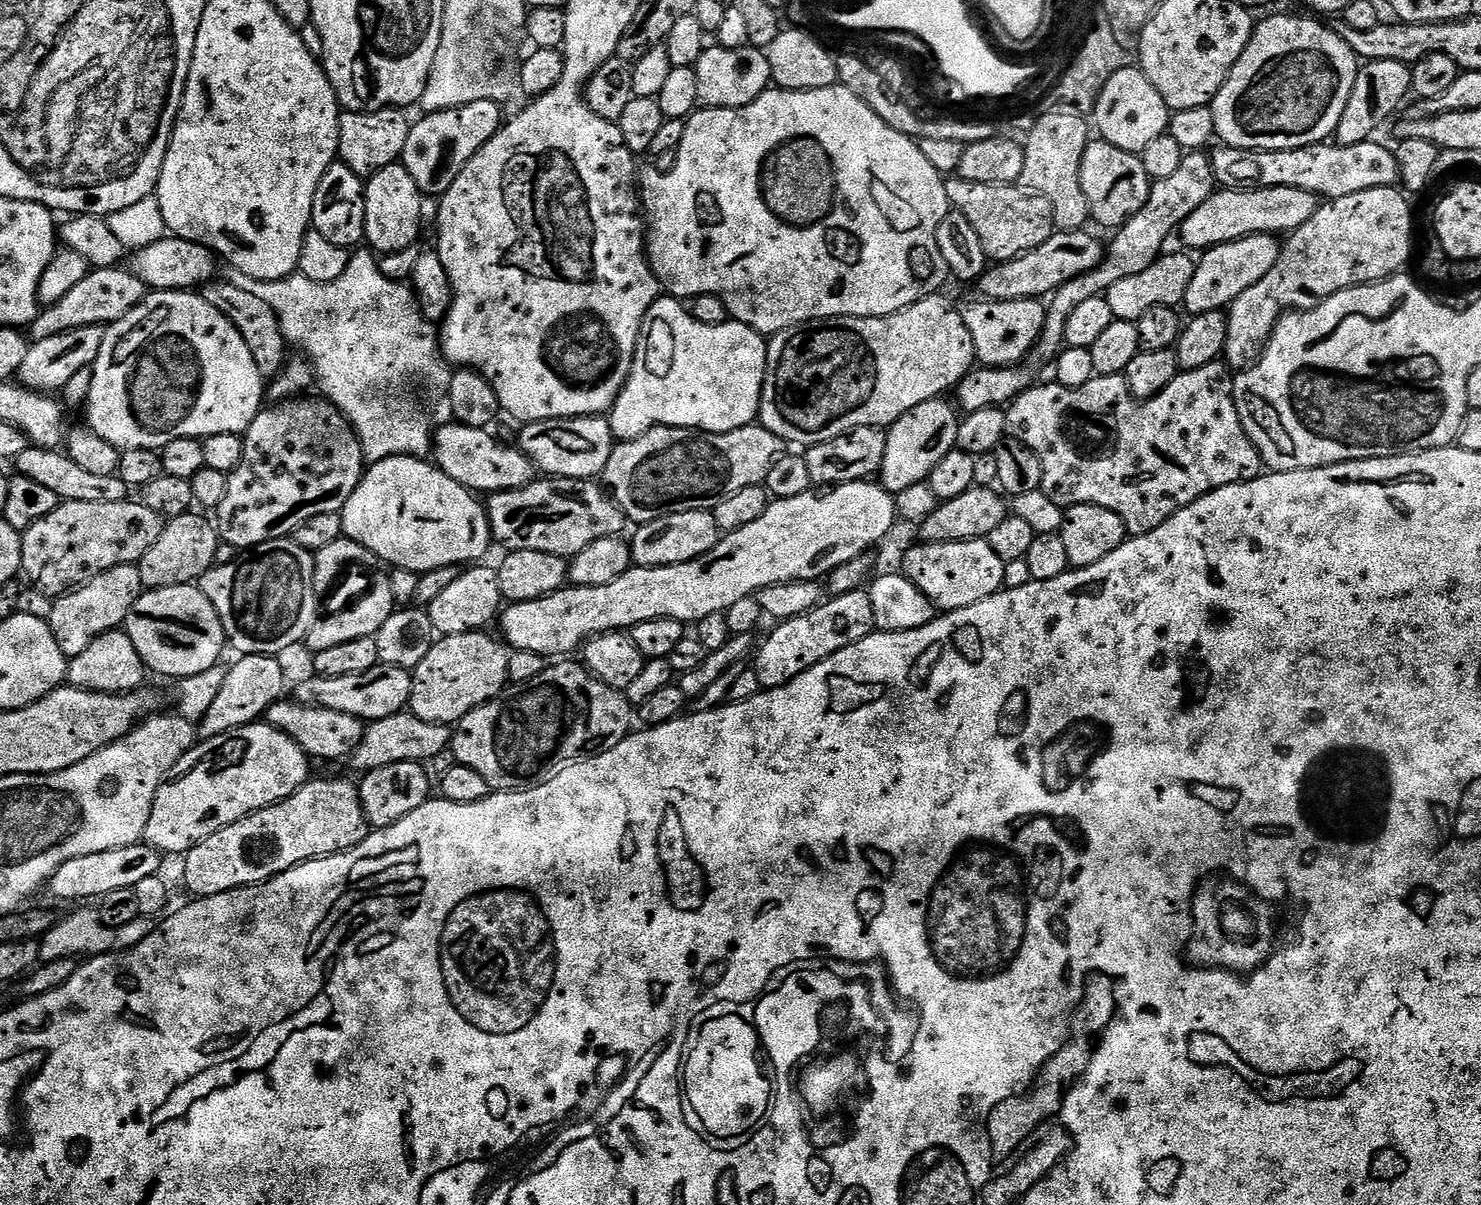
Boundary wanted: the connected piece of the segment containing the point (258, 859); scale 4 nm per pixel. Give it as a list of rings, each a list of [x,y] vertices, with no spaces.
[[[309,779],[290,798],[269,808],[258,810],[198,842],[183,857],[184,884],[193,893],[193,897],[217,896],[235,888],[251,888],[257,884],[265,884],[283,872],[289,872],[295,864],[304,864],[307,860],[321,860],[324,856],[333,856],[339,852],[350,850],[366,839],[370,825],[362,810],[362,798],[359,787],[348,780],[316,780]]]

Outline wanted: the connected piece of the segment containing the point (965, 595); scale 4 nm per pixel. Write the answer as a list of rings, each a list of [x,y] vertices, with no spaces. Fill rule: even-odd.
[[[987,539],[946,542],[945,544],[926,544],[917,542],[905,556],[902,575],[941,613],[962,610],[990,598],[1004,588],[1004,560],[990,550]]]

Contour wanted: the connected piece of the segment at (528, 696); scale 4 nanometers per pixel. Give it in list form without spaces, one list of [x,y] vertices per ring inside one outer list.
[[[552,662],[542,670],[542,674],[538,674],[538,678],[534,678],[525,684],[514,684],[504,689],[499,696],[488,704],[483,704],[480,708],[475,708],[470,714],[466,714],[466,718],[462,718],[459,724],[455,725],[452,734],[452,743],[450,745],[453,754],[456,755],[459,763],[470,766],[470,770],[478,770],[478,774],[482,774],[482,778],[486,778],[489,789],[498,792],[518,792],[526,788],[536,788],[540,784],[545,784],[551,780],[561,768],[581,759],[585,754],[599,754],[609,752],[611,748],[616,748],[618,742],[622,742],[633,731],[634,725],[634,706],[629,702],[627,695],[619,688],[611,688],[606,682],[602,682],[593,676],[583,663],[568,664],[572,662]]]

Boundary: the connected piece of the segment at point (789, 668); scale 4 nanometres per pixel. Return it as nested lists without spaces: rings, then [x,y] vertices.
[[[864,590],[832,596],[814,611],[798,618],[779,621],[773,628],[776,629],[761,644],[759,641],[754,652],[754,667],[760,687],[764,690],[786,686],[791,680],[798,678],[798,674],[818,666],[818,662],[838,654],[838,650],[854,642],[862,642],[862,638],[877,631],[874,606]]]

